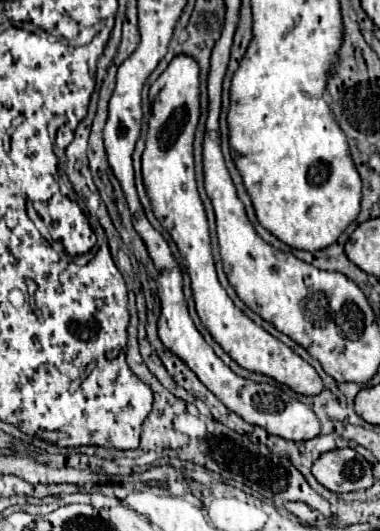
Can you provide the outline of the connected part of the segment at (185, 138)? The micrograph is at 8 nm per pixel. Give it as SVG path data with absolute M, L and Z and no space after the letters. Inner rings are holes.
M176 56L170 62L170 66L158 76L158 80L150 86L150 98L152 98L152 122L148 122L146 148L142 152L142 178L146 194L152 202L154 216L170 232L182 258L186 260L188 274L192 280L196 312L204 328L224 348L224 352L242 368L266 374L276 382L290 386L298 394L304 396L320 394L324 384L322 378L316 374L316 370L286 344L276 340L264 328L256 326L240 308L236 308L216 278L206 214L194 180L192 142L200 118L198 64L188 56Z

